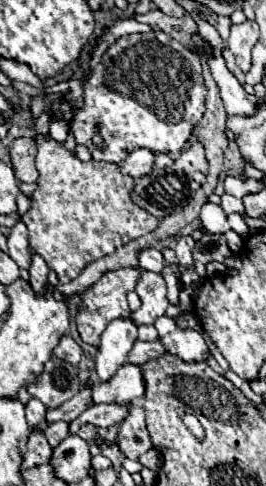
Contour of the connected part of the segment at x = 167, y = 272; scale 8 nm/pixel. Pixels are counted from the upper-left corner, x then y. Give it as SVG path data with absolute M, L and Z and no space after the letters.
M167 265L162 271L162 275L167 285L167 299L171 304L179 302L178 278L181 275L177 265Z

